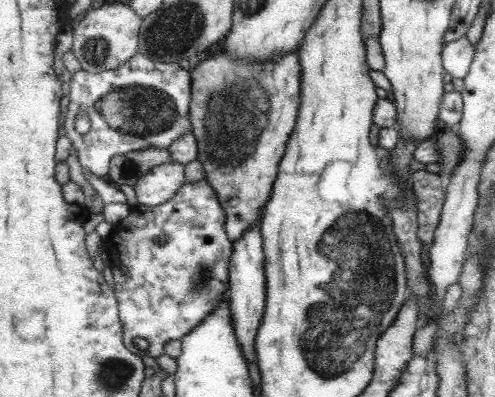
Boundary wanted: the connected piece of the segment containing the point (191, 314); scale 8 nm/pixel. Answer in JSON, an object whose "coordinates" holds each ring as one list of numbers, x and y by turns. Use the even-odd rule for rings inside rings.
{"coordinates":[[203,179,194,183,186,183,169,203,162,204,161,206,150,208,138,203,134,207,134,214,130,214,118,226,115,226,113,236,105,242,105,249,110,255,110,265,112,266,117,298,121,302,121,319,125,324,126,348,128,348,132,354,136,354,136,356,152,356,154,359,158,358,158,356,162,356,162,354,165,353,164,346,168,340,181,340,184,338,194,327,204,322,206,316,209,316,214,311,214,308,219,306,219,303,225,298,225,295,228,295,229,267,234,243,228,238,228,234,225,230,225,222,225,210,222,209,218,201,216,190,208,181],[134,338,144,338,144,340,147,340,148,348,140,352,134,344]]}

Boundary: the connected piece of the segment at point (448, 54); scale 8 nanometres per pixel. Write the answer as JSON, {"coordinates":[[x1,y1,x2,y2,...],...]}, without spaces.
{"coordinates":[[466,35,461,39,447,42,442,55,447,74,463,79,470,71,474,55,475,47,468,41]]}

